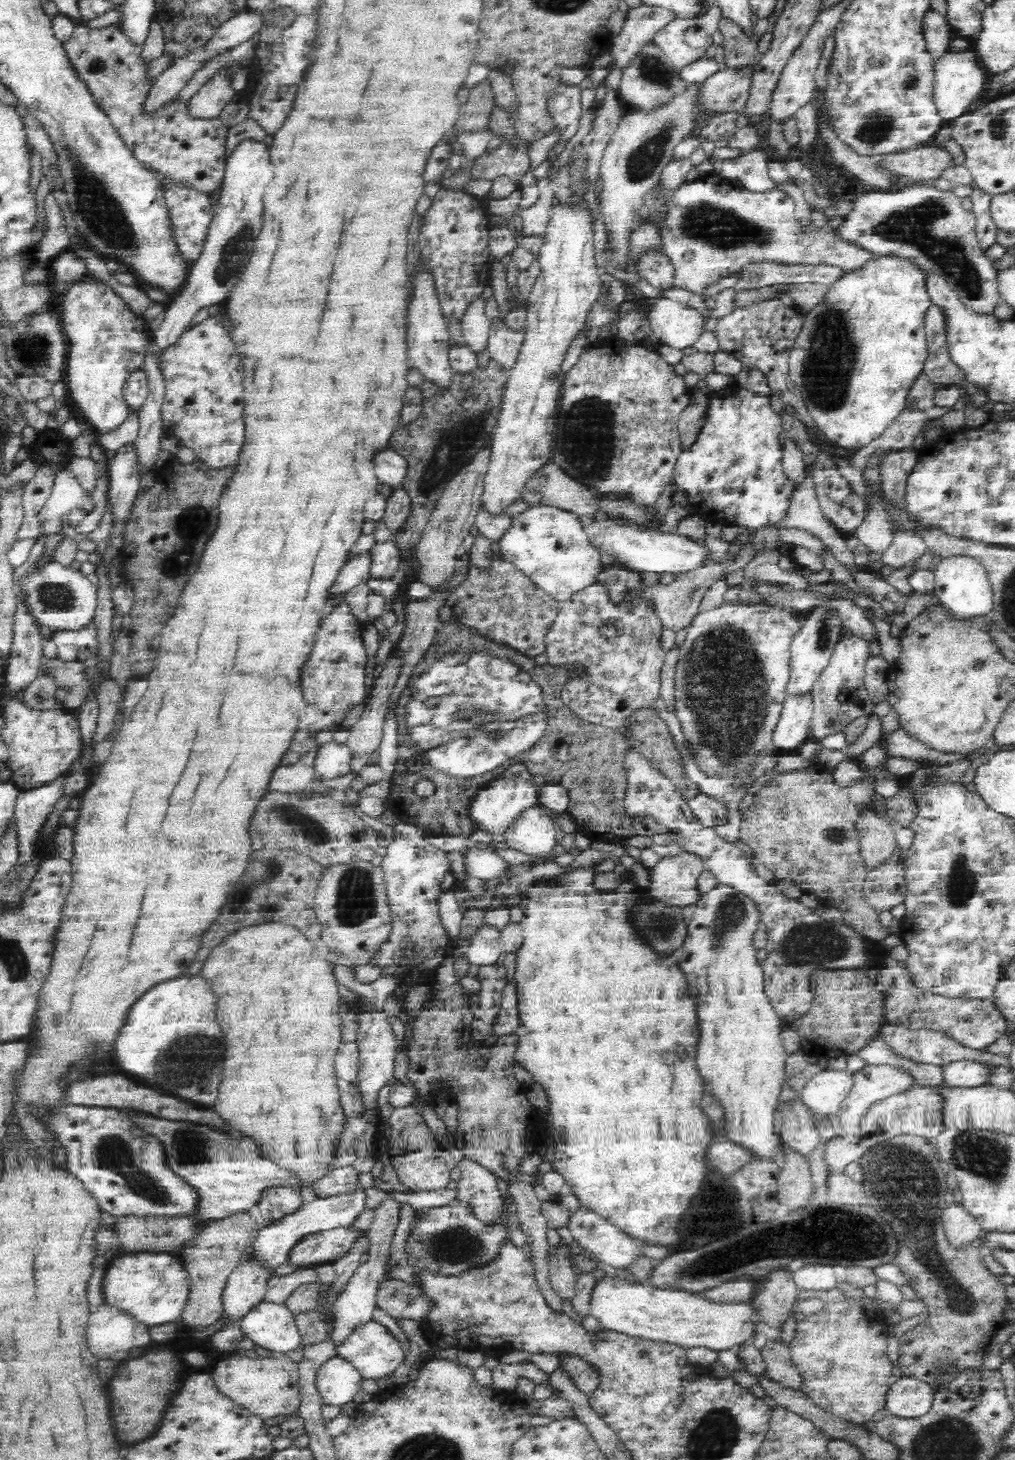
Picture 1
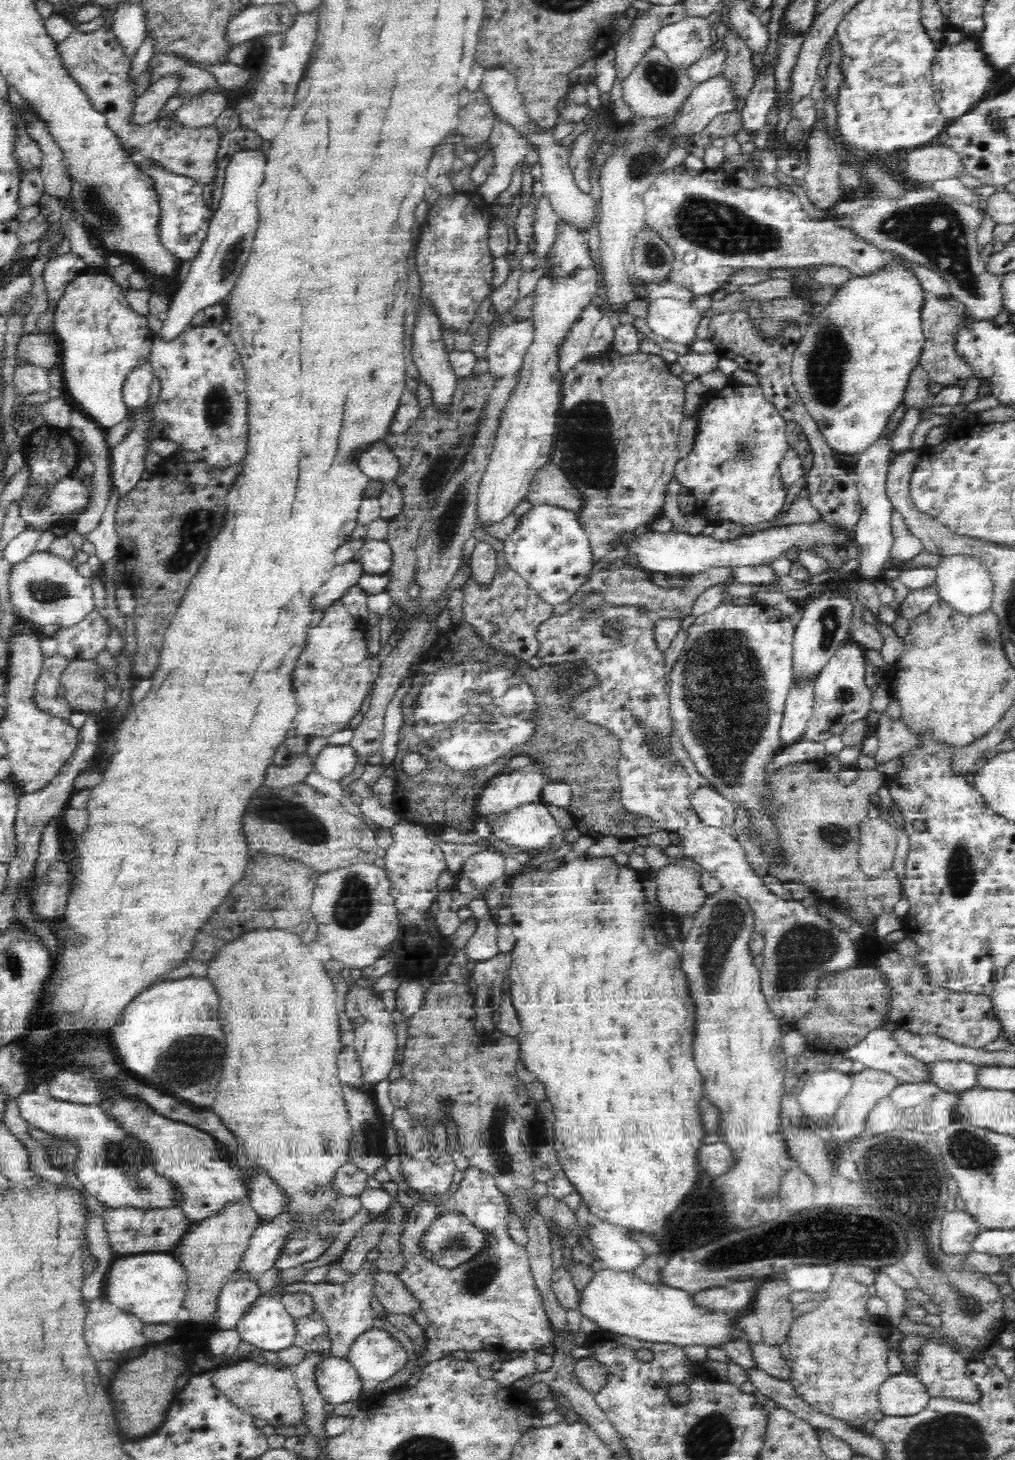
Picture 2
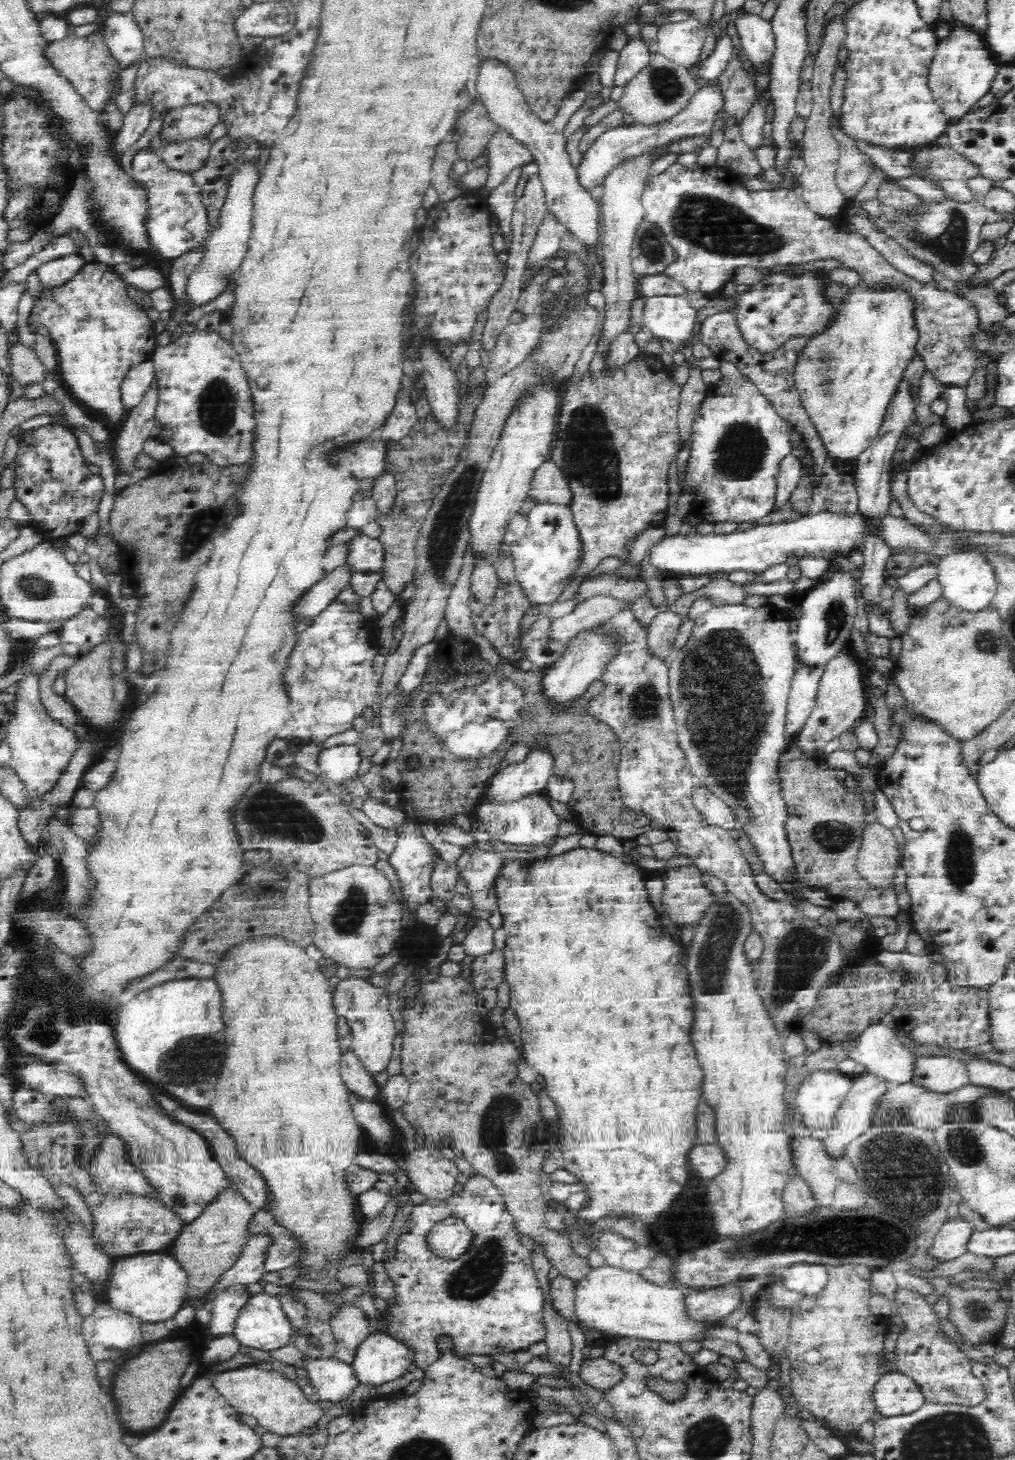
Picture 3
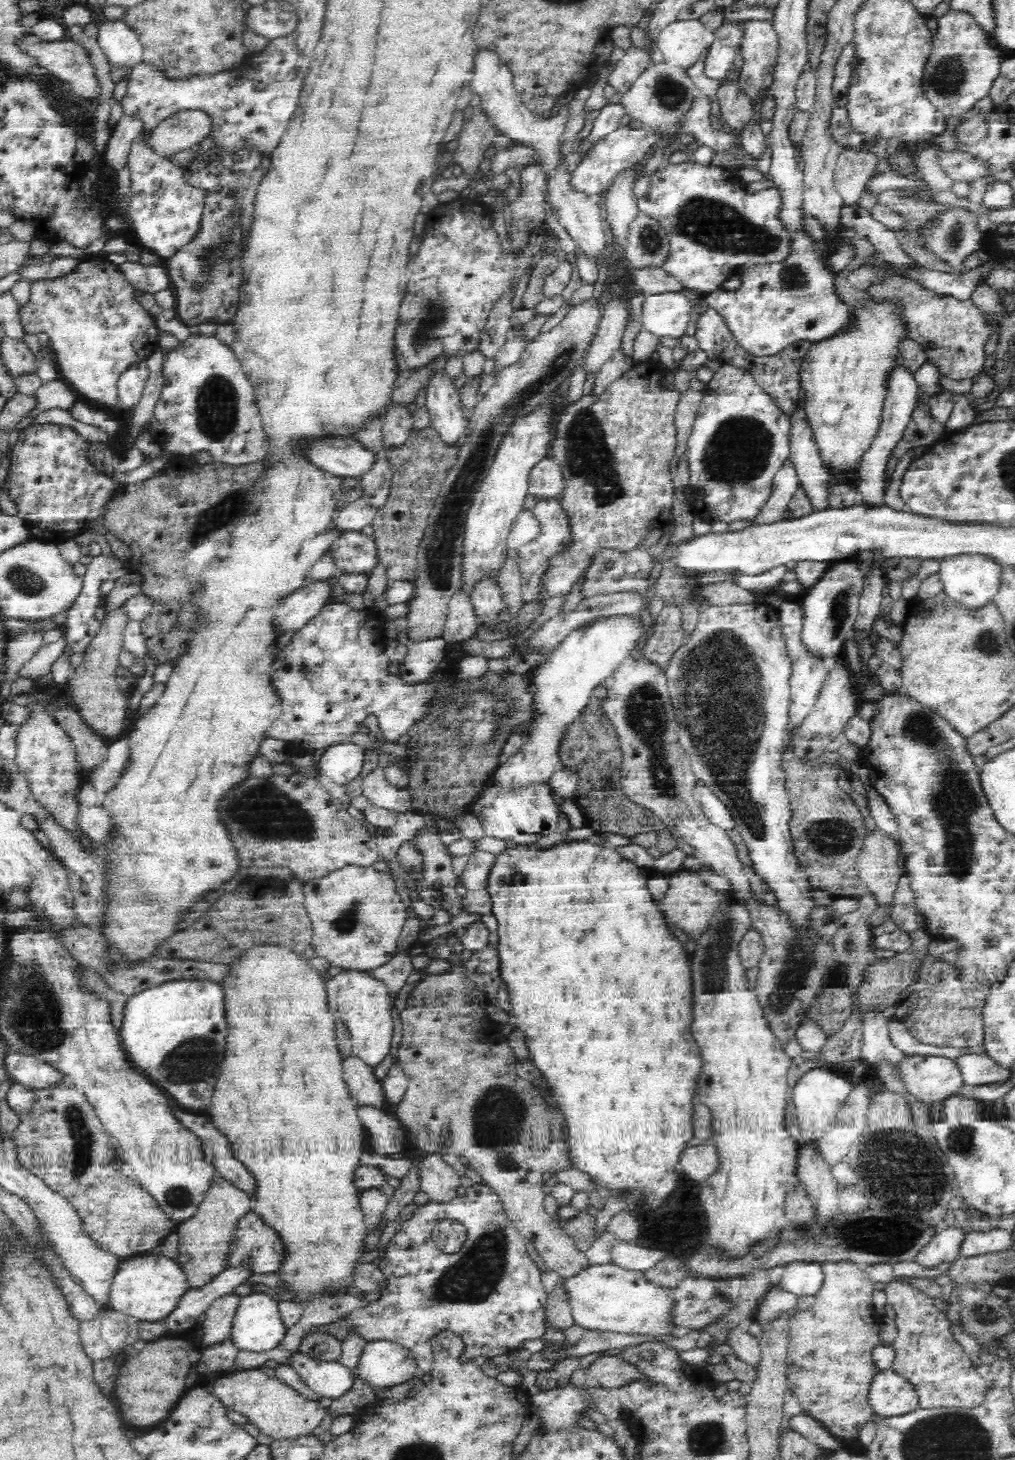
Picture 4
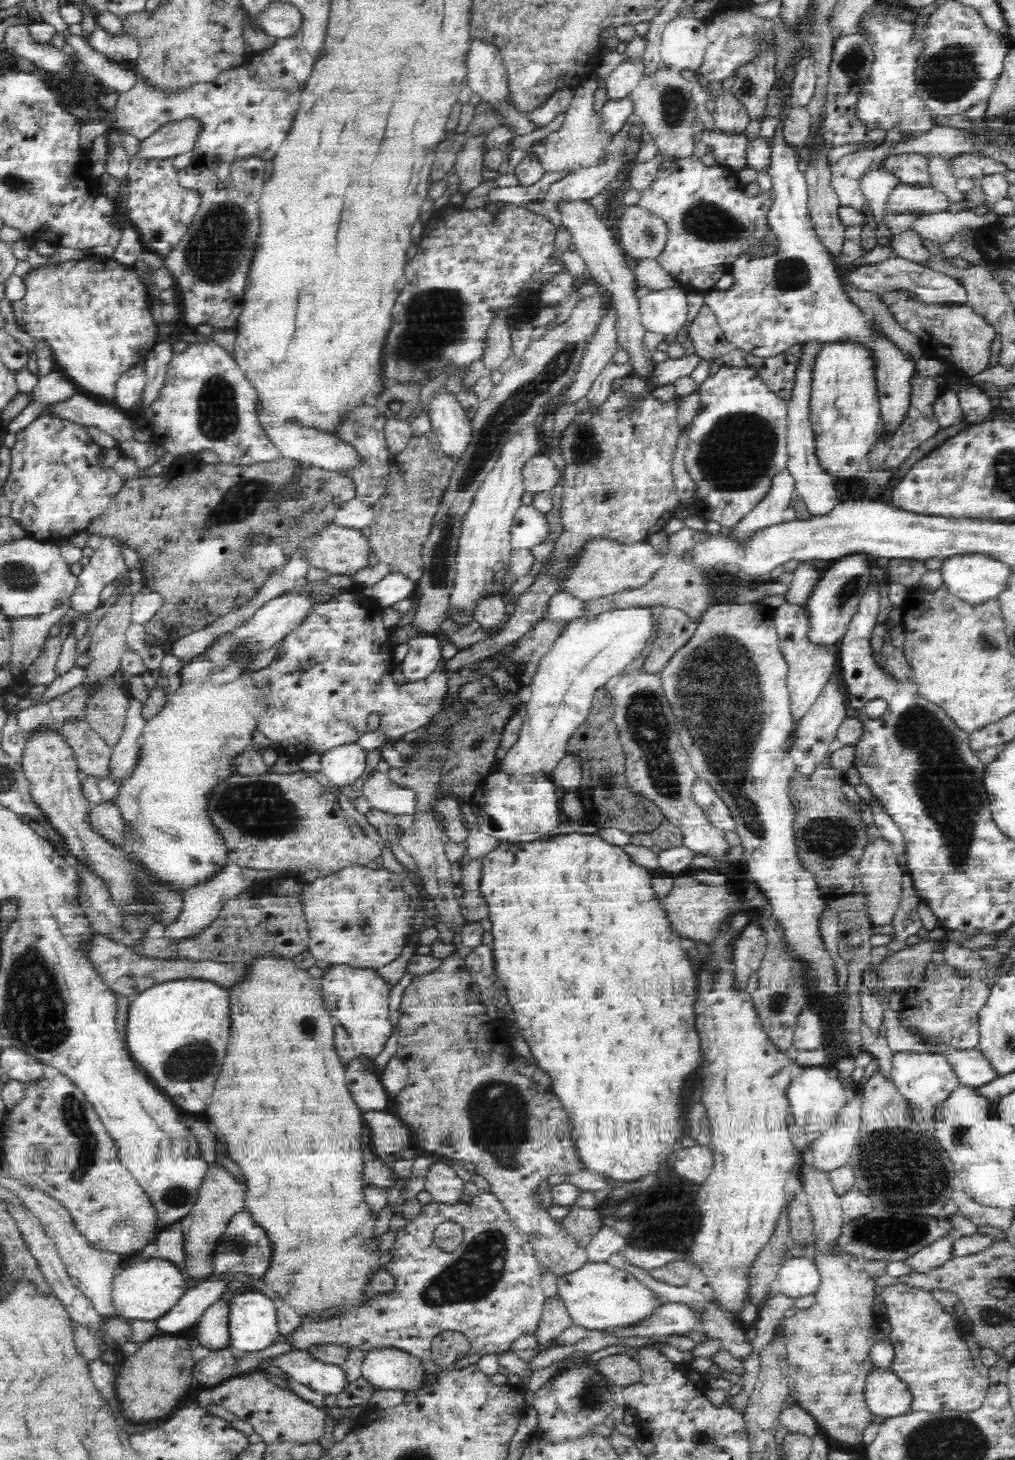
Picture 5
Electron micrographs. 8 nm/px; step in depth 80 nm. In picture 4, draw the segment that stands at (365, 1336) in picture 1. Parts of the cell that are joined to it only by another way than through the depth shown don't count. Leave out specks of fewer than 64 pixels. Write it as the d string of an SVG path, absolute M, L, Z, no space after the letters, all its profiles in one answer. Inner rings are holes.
M389 1340L366 1342L356 1366L356 1376L377 1390L398 1386L419 1374L410 1350Z

